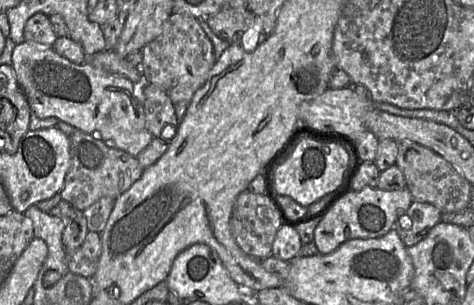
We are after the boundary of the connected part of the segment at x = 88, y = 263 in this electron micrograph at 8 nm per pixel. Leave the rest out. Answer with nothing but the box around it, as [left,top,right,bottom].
[67,231,102,278]

